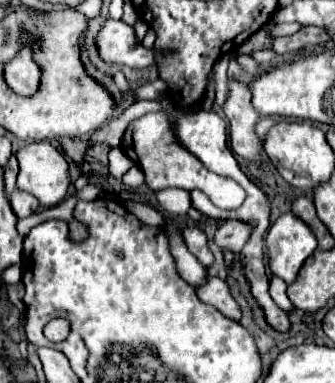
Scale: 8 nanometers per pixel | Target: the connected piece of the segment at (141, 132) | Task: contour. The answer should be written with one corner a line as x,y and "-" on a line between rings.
164,111
146,113
144,117
134,119
128,129
132,133
132,149
136,153
136,163
142,167
146,175
146,185
152,191
160,191
166,187
180,187
186,191
200,189
210,197
214,205
222,209
238,209
238,205
242,205
246,197
244,189
236,181
206,169
202,161
198,161
182,143
178,143
178,137
174,137
174,123

